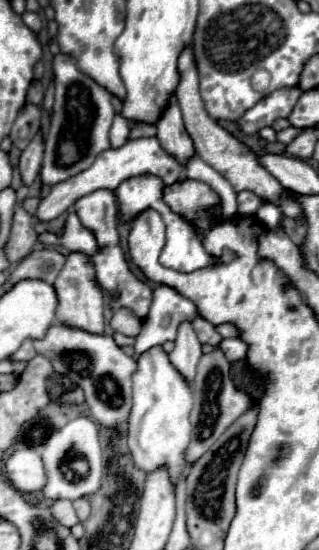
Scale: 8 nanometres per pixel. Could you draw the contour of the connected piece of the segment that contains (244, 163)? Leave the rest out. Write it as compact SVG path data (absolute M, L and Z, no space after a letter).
M190 46L182 52L178 64L180 64L180 84L178 84L178 90L176 90L176 100L178 100L178 106L180 106L182 116L184 116L184 126L186 126L188 134L192 136L192 140L196 144L196 154L208 166L212 166L216 172L222 172L222 176L232 184L232 188L236 192L250 190L256 196L276 204L282 210L282 214L292 216L292 218L302 218L302 208L296 204L294 198L286 196L286 190L280 184L276 184L276 180L272 180L272 176L268 176L268 170L260 168L260 164L256 160L256 154L246 144L236 140L230 132L220 128L218 122L212 120L208 116L208 112L204 110L204 104L202 104L202 98L200 98L200 88L198 88L198 72L196 72L196 64L192 60L192 48Z

